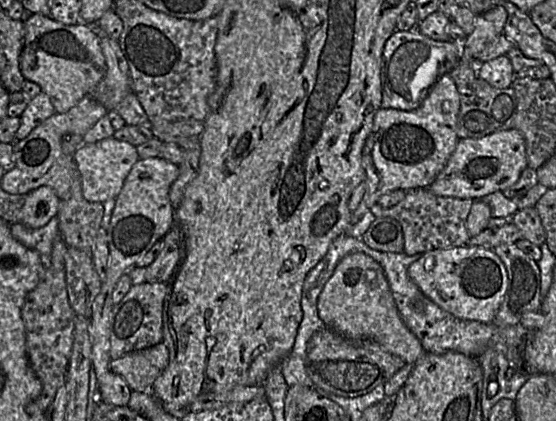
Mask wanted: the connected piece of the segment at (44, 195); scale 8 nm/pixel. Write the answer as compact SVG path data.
M40 186L25 195L21 223L29 228L42 228L57 216L60 199L49 186Z

